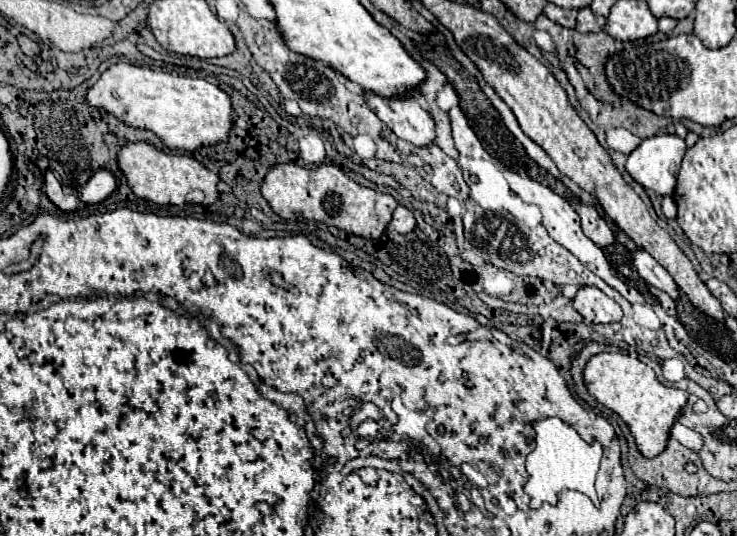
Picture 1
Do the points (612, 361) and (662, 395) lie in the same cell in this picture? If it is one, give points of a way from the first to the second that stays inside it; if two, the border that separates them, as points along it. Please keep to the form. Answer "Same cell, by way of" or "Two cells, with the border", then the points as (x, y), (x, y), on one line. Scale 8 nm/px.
Same cell, by way of (640, 388), (661, 394)

